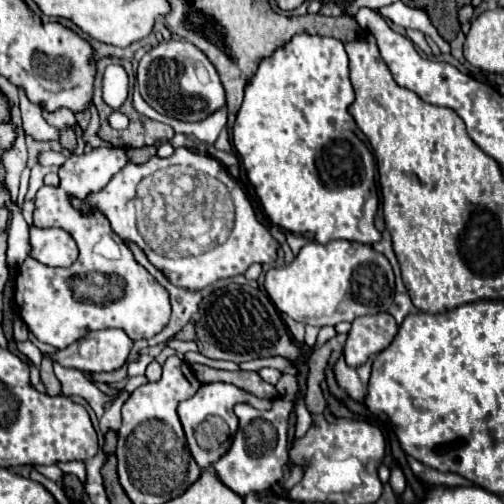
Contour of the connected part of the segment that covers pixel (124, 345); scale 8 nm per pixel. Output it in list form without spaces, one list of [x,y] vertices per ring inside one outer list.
[[[97,330],[97,332],[87,332],[83,338],[67,346],[65,350],[59,350],[59,362],[65,368],[81,370],[81,372],[111,372],[121,368],[127,362],[127,356],[133,348],[133,340],[123,332],[123,330]]]

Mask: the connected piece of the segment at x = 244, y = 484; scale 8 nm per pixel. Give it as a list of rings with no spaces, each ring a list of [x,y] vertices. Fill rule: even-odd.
[[[281,396],[273,400],[273,408],[267,412],[255,410],[253,406],[247,406],[247,404],[235,406],[235,414],[239,418],[239,430],[233,438],[231,450],[219,462],[215,462],[213,470],[217,478],[241,498],[247,494],[263,492],[283,478],[283,468],[289,460],[285,442],[287,442],[287,420],[289,420],[291,410],[293,410],[291,400],[283,400]],[[263,422],[267,422],[265,426],[271,430],[269,438],[263,438],[261,434]]]

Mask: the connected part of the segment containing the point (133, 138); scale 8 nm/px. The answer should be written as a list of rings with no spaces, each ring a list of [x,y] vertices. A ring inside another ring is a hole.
[[[99,60],[95,74],[95,108],[99,112],[99,122],[101,122],[99,138],[117,148],[143,148],[143,146],[153,146],[161,138],[171,140],[175,136],[173,128],[161,122],[153,122],[135,112],[135,108],[131,106],[131,98],[127,98],[127,102],[121,106],[121,112],[129,118],[127,130],[113,130],[109,126],[107,116],[111,114],[111,108],[101,98],[101,78],[107,64],[111,64],[111,60]]]

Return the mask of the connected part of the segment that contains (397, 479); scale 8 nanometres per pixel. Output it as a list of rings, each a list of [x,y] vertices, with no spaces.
[[[399,468],[391,470],[391,488],[393,488],[395,496],[401,496],[405,492],[405,476]]]

